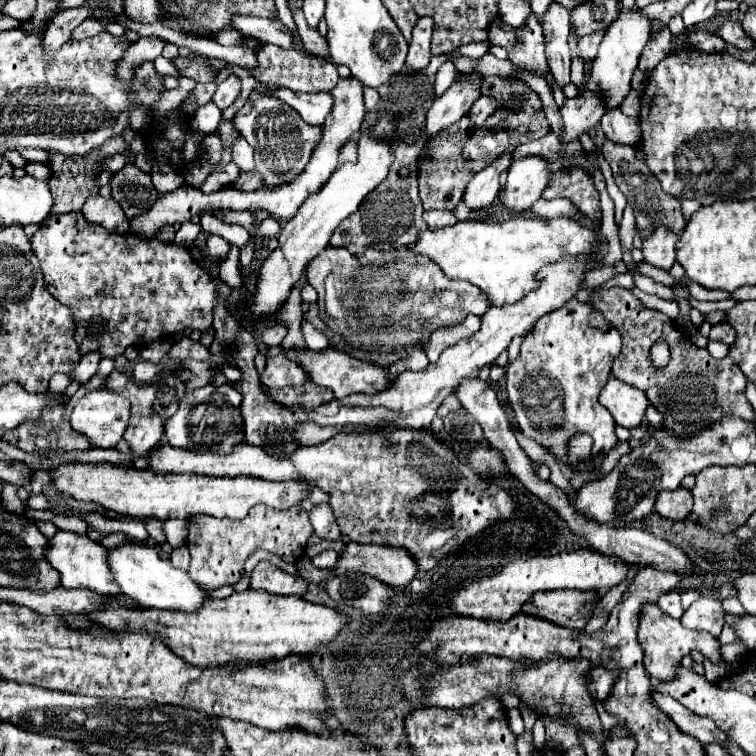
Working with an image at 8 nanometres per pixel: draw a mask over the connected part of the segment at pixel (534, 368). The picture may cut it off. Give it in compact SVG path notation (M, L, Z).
M577 298L569 300L559 310L553 310L543 318L539 318L539 322L535 322L531 332L525 336L519 358L511 362L507 368L505 390L521 432L533 438L545 450L549 450L557 460L567 458L567 440L571 436L589 434L593 438L591 460L593 462L603 460L609 454L609 450L617 444L617 436L615 436L615 422L609 410L605 410L599 404L597 396L609 380L609 372L613 360L619 356L619 350L621 350L621 334L603 318L603 314L597 314L595 306L583 304Z

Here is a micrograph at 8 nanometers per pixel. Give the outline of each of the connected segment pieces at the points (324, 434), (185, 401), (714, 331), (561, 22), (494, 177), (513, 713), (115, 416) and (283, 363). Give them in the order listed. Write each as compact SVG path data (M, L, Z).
M305 422L305 424L299 424L299 428L295 430L293 438L301 444L301 446L311 446L311 444L321 444L325 442L327 438L339 434L339 432L349 432L349 430L343 430L343 428L333 428L333 426L317 426L313 422Z
M205 386L193 390L181 398L179 410L165 422L165 438L171 446L185 450L219 450L229 454L237 442L243 442L243 416L241 416L241 394L229 386Z
M719 322L719 324L713 324L711 328L711 334L709 334L711 340L719 340L719 342L725 342L725 344L733 344L735 342L735 330L731 328L729 322Z
M553 2L541 20L543 34L545 34L545 54L549 62L549 70L555 74L555 80L559 86L569 84L569 66L571 66L571 54L569 54L569 12L567 8Z
M513 150L505 152L503 156L499 156L497 160L493 160L485 170L477 172L469 186L465 188L465 204L473 210L479 208L487 208L495 202L497 194L499 194L499 176L509 170L511 166L511 158L513 158Z
M517 708L507 710L507 718L509 718L509 726L511 726L511 730L513 730L517 736L523 734L523 720L521 720L519 710L517 710Z
M99 388L87 392L73 408L71 426L85 434L97 448L115 448L129 422L129 400Z
M277 354L277 356L267 356L265 360L265 370L263 374L259 374L263 386L267 388L283 388L283 386L299 386L307 380L305 370L291 362L285 354Z

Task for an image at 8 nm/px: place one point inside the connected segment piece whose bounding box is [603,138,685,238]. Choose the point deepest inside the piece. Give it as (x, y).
(653, 207)

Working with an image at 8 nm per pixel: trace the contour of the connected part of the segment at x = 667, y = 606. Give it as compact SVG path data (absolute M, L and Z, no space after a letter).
M667 592L667 594L663 594L663 596L659 596L659 600L657 600L657 606L663 610L663 612L667 612L669 616L673 616L673 618L681 618L683 616L683 606L681 606L681 596L679 596L679 592Z

